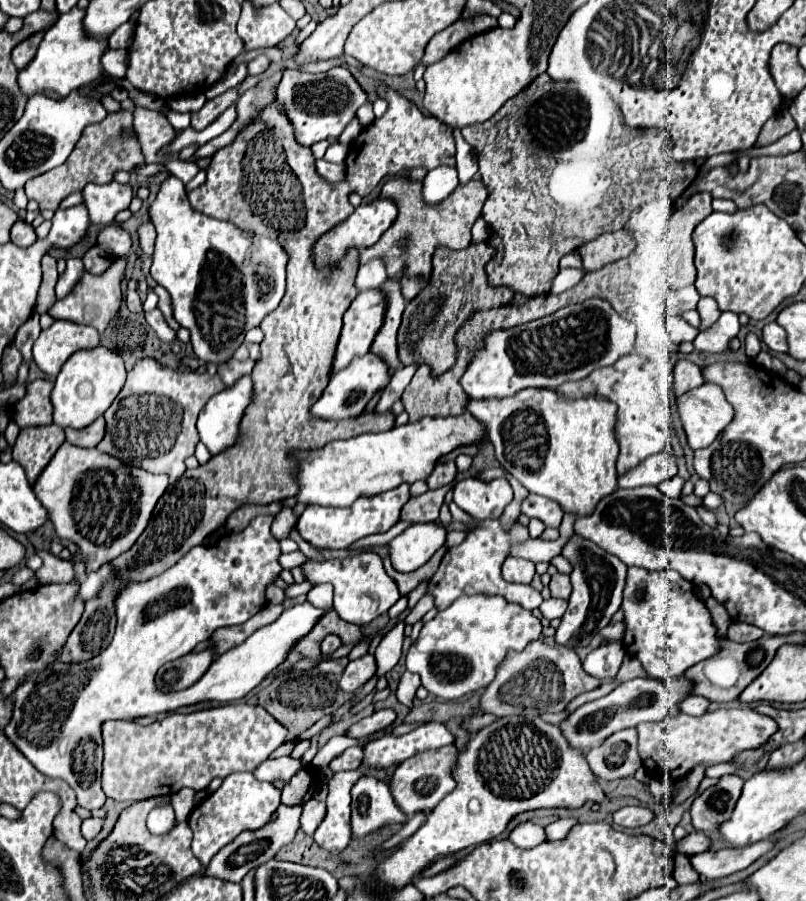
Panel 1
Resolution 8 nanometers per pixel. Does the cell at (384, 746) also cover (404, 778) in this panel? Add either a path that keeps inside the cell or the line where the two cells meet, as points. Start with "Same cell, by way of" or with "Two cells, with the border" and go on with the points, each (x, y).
Two cells, with the border (398, 766), (403, 761), (409, 760), (409, 757), (417, 756), (419, 753), (430, 752), (454, 744)

